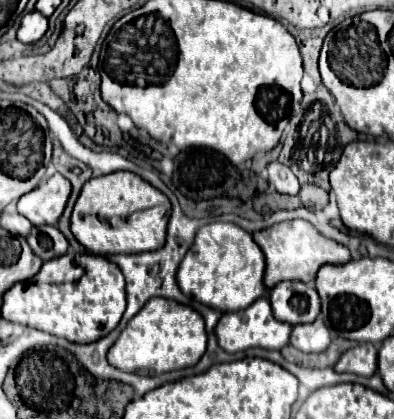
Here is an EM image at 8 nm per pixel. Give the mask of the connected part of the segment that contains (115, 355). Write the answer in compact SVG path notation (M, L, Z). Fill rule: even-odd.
M152 298L120 332L114 346L108 350L108 362L120 370L156 376L170 370L194 366L206 350L204 318L186 304L168 298Z

